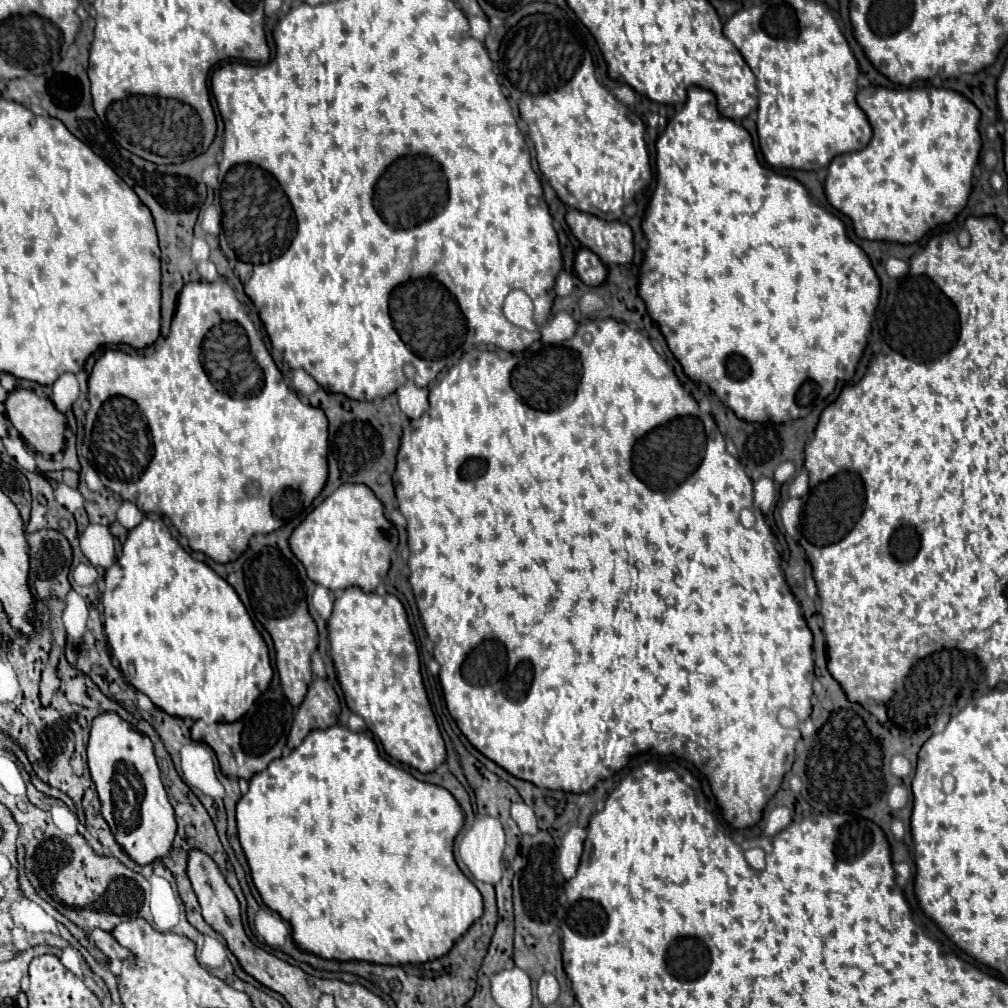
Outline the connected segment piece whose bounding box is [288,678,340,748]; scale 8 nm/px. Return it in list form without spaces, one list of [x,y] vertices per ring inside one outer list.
[[[314,678],[304,702],[300,704],[300,710],[294,716],[288,746],[298,748],[310,730],[336,726],[338,714],[340,714],[338,694],[324,678]]]

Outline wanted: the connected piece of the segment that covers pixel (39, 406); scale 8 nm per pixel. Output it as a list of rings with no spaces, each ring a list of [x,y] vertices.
[[[16,388],[14,392],[10,392],[10,396],[6,400],[6,414],[8,414],[10,422],[14,424],[14,428],[28,442],[28,446],[32,446],[34,452],[52,456],[52,454],[56,454],[56,452],[60,452],[64,448],[66,418],[64,418],[64,414],[60,410],[56,410],[56,406],[54,406],[54,402],[50,398],[38,396],[34,390]]]

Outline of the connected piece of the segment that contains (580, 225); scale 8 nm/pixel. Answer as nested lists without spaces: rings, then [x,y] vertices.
[[[568,210],[566,222],[572,228],[574,236],[586,248],[596,252],[604,264],[612,266],[632,262],[634,236],[628,224],[608,222],[580,210]]]

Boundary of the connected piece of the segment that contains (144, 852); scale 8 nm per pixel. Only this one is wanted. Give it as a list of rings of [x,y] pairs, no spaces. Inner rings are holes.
[[[104,712],[92,722],[88,736],[88,766],[102,800],[102,816],[124,852],[140,866],[164,858],[176,836],[176,820],[160,780],[152,740],[116,712]]]

